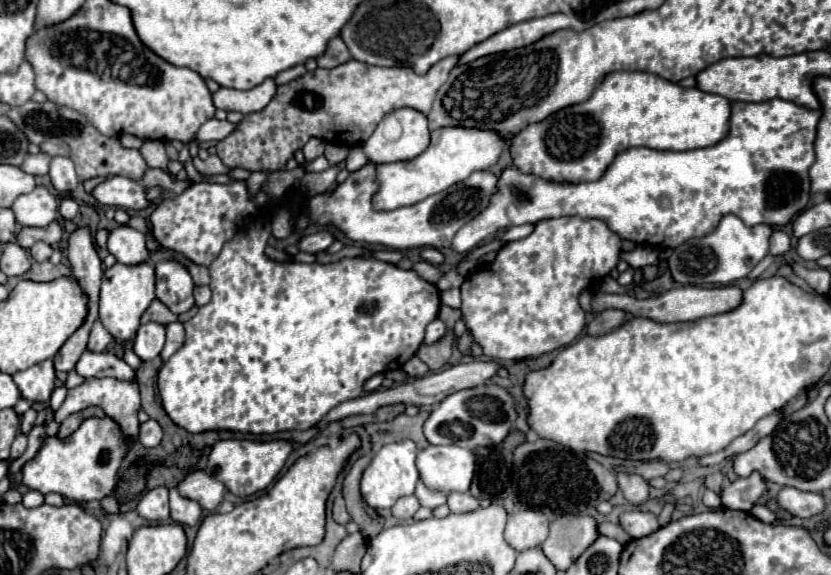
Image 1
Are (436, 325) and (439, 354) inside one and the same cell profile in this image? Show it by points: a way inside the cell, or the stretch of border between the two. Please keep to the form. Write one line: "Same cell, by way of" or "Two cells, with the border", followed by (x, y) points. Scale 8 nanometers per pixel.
Two cells, with the border (423, 342), (426, 345), (434, 344), (441, 340), (441, 338), (443, 337)

